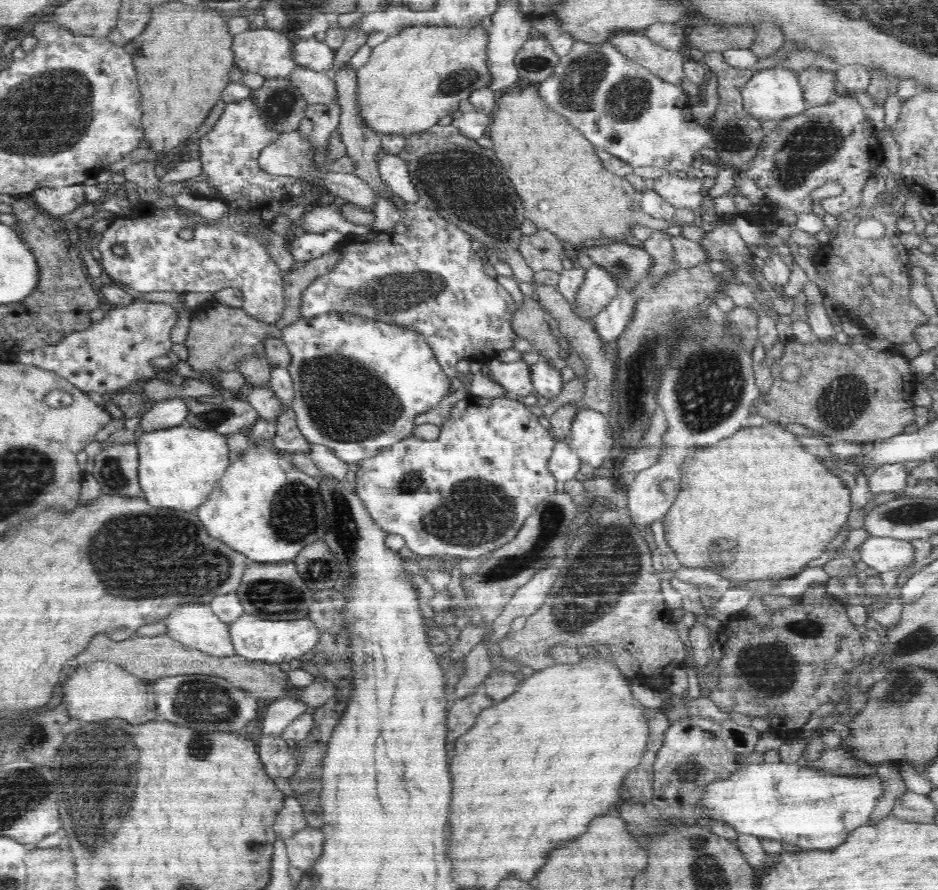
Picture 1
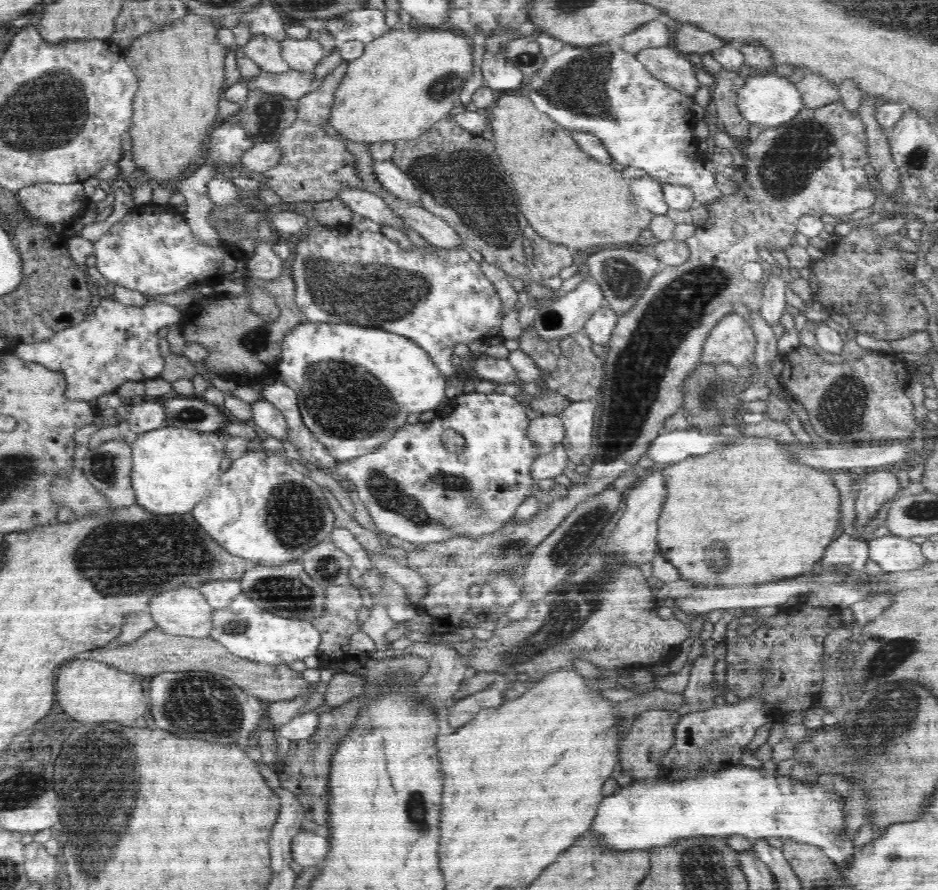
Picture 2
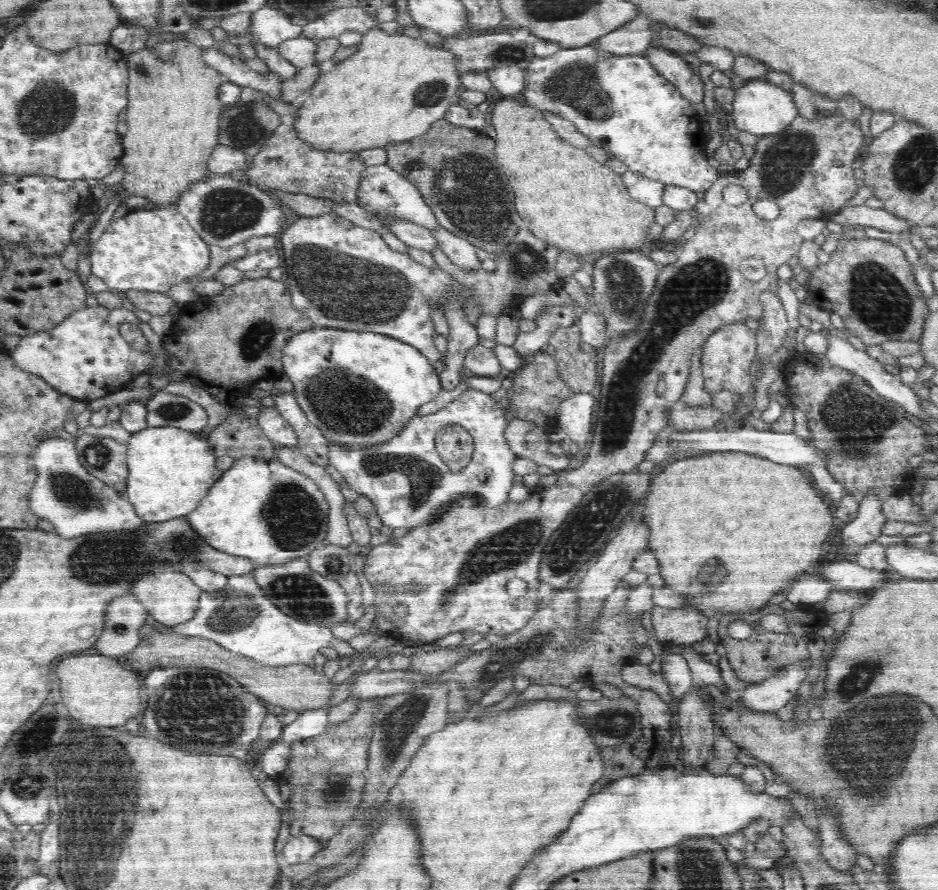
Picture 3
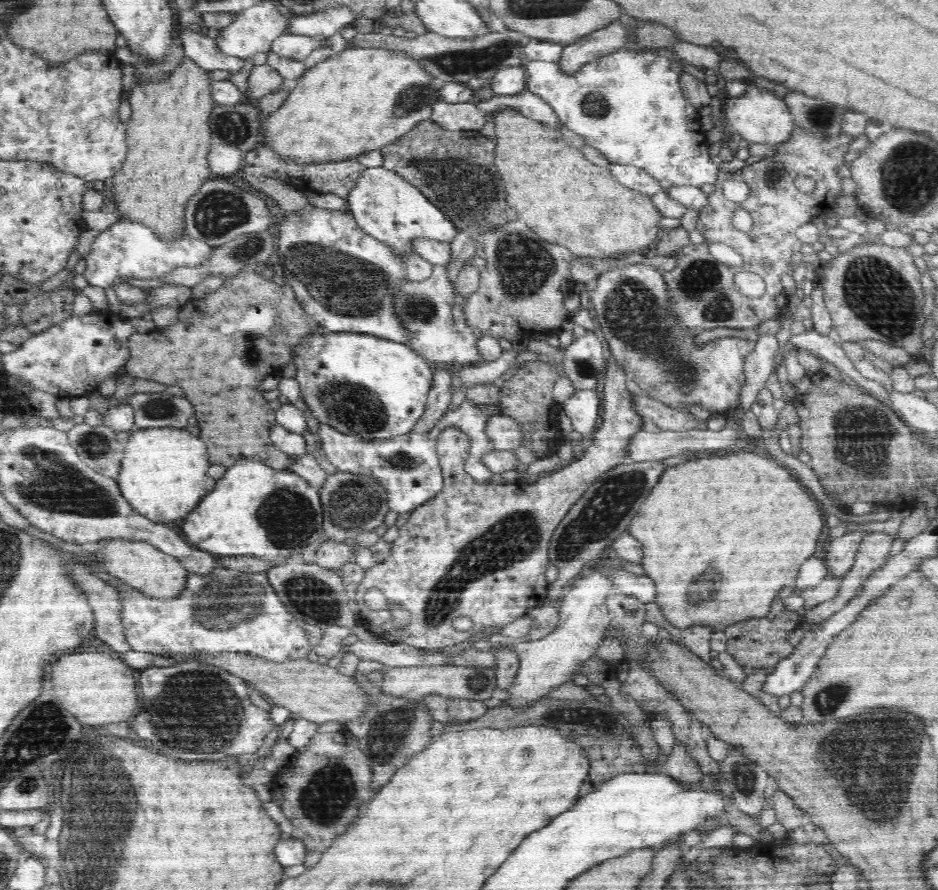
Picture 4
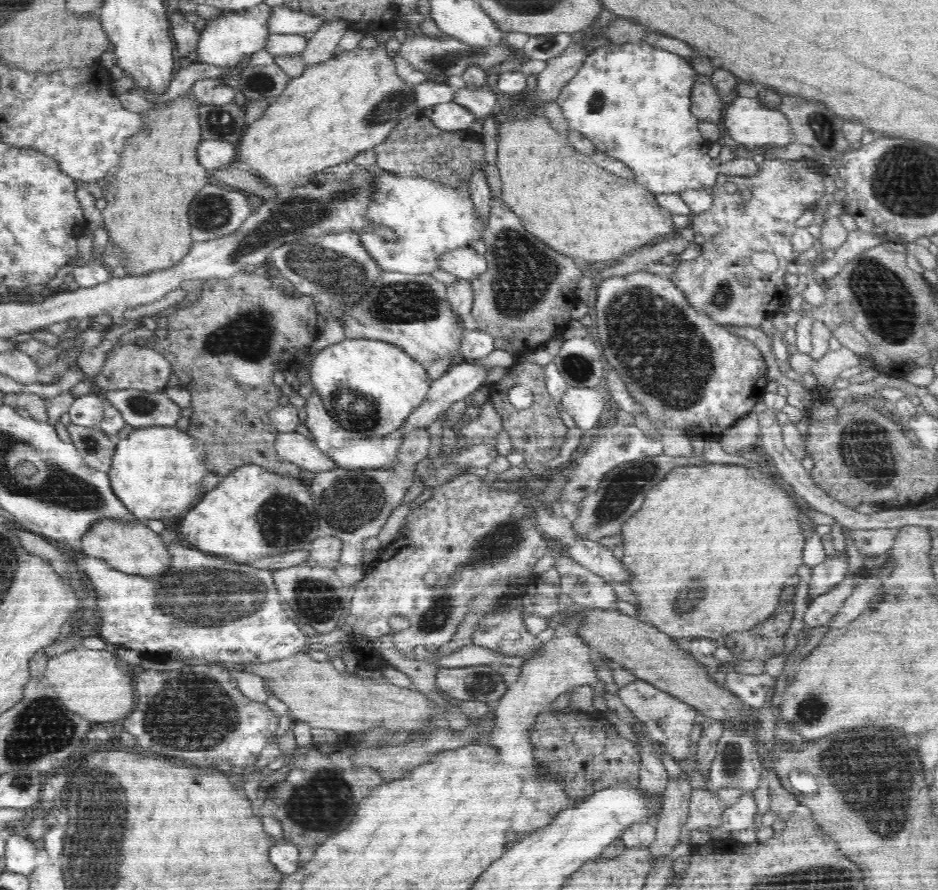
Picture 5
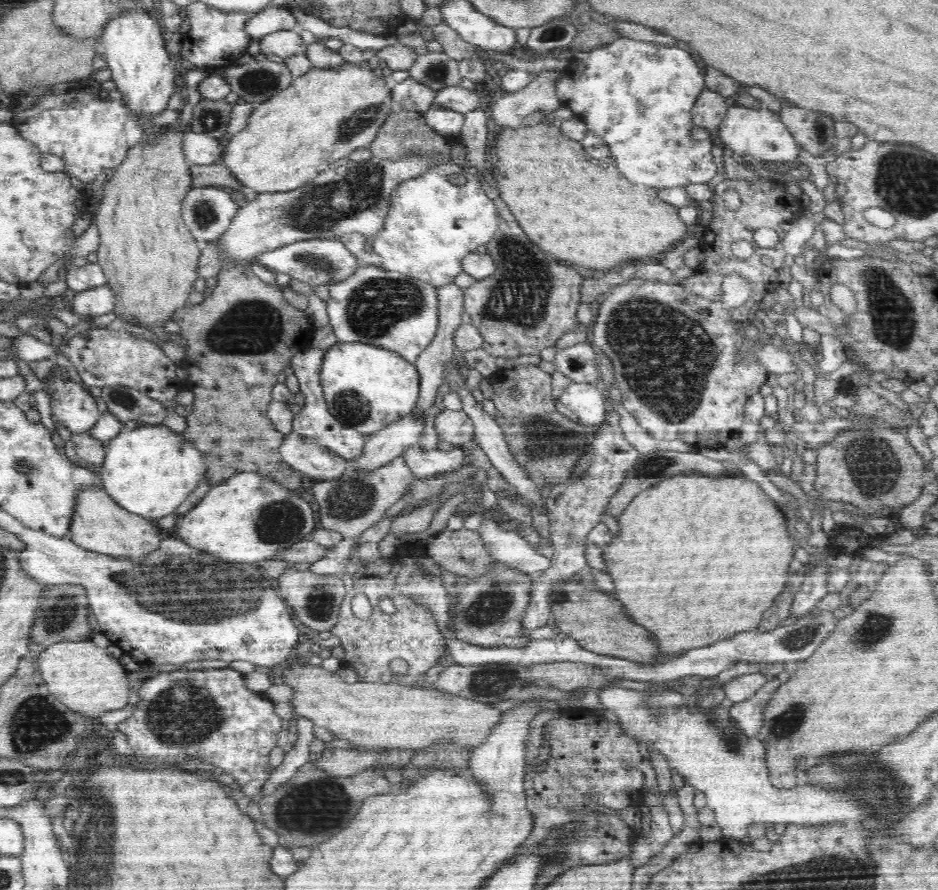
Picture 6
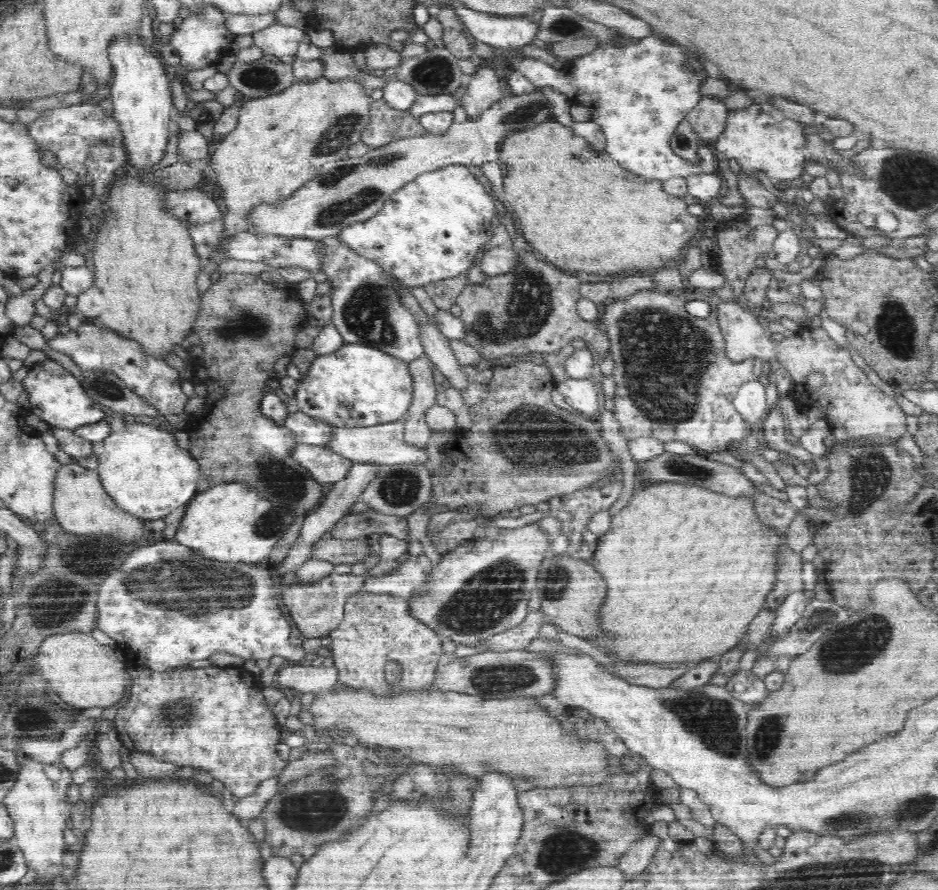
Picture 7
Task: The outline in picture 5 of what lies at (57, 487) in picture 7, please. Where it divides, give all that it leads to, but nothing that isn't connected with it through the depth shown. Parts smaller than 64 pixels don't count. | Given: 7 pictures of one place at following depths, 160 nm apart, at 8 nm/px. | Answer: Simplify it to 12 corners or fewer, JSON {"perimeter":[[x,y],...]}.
{"perimeter":[[98,520],[77,543],[109,568],[158,579],[172,564],[145,522]]}

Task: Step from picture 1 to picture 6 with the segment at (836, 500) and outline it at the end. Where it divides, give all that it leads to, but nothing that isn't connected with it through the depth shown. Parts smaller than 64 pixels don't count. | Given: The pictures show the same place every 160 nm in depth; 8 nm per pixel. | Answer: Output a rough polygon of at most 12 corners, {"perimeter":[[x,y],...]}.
{"perimeter":[[753,480],[643,490],[602,558],[661,655],[756,630],[794,556]]}

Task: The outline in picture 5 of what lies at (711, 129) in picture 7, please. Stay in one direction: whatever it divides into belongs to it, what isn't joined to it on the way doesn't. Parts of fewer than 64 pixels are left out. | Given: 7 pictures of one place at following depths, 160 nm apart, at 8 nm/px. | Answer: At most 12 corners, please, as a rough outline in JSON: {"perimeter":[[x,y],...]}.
{"perimeter":[[708,80],[691,88],[691,111],[698,120],[719,123],[722,96]]}

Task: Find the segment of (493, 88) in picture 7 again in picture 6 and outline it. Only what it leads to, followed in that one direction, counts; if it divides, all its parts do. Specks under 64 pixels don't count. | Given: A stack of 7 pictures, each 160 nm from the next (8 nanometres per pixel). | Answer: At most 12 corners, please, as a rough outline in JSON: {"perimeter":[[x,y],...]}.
{"perimeter":[[487,105],[464,114],[459,138],[465,167],[486,169]]}

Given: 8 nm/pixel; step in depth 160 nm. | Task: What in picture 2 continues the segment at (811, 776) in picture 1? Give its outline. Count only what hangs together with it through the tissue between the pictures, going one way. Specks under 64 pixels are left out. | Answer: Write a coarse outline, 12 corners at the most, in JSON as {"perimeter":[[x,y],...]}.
{"perimeter":[[736,764],[633,781],[592,832],[614,850],[775,836],[847,867],[840,796]]}

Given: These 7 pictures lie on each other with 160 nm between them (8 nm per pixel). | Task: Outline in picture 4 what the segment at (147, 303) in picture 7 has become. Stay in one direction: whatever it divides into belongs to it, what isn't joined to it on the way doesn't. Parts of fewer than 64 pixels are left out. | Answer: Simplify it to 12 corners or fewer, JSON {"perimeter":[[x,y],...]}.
{"perimeter":[[210,71],[131,88],[121,221],[180,240],[213,178]]}

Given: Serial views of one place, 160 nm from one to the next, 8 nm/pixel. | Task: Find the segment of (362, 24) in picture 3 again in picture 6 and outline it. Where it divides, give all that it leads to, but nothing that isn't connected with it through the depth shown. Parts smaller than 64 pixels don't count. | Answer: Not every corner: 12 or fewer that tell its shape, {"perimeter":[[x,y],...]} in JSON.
{"perimeter":[[273,4],[254,13],[244,31],[258,40],[280,30],[299,30],[288,8]]}

